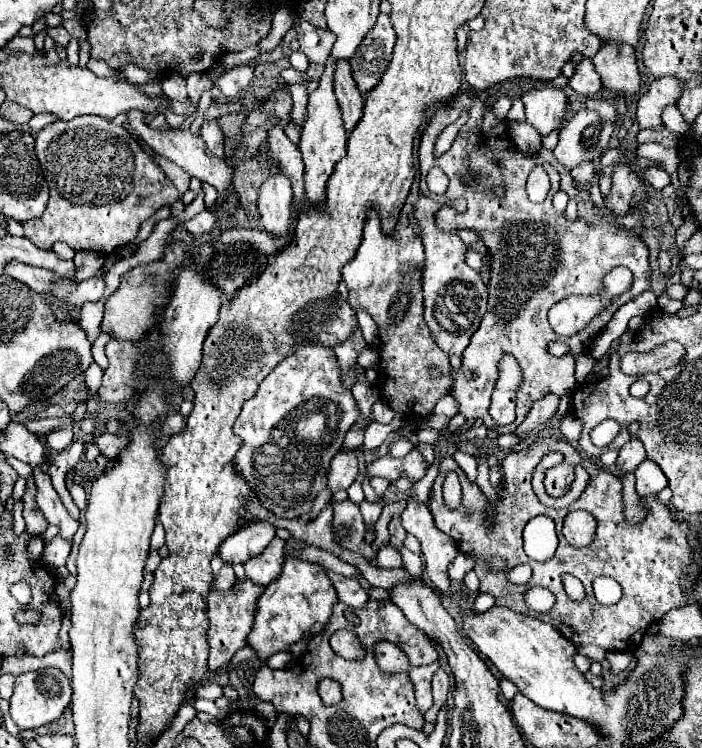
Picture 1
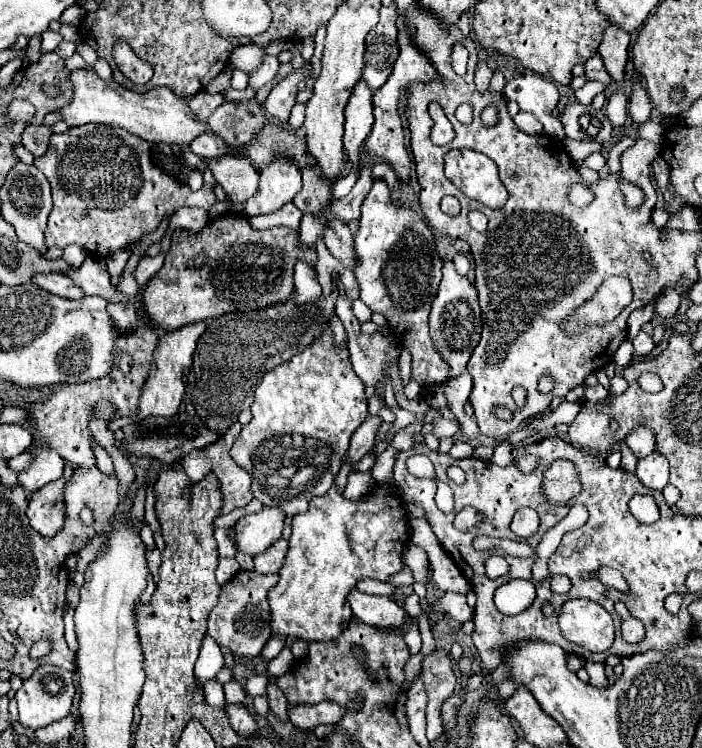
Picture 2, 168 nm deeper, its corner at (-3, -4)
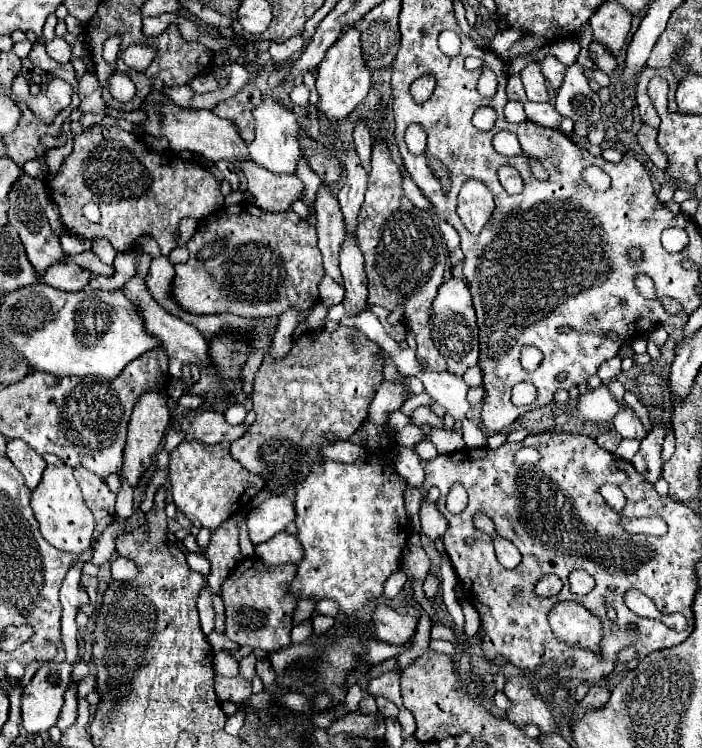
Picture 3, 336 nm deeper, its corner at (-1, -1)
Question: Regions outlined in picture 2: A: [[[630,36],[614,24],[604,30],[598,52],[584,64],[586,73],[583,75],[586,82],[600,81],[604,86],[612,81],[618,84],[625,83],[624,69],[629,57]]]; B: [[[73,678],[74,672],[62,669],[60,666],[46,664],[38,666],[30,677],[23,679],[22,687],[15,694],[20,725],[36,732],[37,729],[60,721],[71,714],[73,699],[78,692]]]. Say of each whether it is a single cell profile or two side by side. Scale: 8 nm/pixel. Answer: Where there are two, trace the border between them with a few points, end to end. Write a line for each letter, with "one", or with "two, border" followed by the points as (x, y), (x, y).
A: two, border (598, 52), (606, 73), (613, 80)
B: one

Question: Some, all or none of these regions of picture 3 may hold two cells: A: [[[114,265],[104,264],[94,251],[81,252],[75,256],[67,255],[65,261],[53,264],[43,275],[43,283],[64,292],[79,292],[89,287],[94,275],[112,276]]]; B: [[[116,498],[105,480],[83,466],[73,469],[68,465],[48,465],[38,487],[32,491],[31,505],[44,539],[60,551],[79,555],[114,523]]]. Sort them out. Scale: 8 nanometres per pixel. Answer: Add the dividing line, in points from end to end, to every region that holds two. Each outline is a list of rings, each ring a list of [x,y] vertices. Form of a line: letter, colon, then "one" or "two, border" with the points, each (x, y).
A: two, border (64, 262), (73, 261), (85, 267), (93, 275)
B: two, border (72, 468), (71, 474), (80, 488), (83, 501), (93, 515), (93, 540)

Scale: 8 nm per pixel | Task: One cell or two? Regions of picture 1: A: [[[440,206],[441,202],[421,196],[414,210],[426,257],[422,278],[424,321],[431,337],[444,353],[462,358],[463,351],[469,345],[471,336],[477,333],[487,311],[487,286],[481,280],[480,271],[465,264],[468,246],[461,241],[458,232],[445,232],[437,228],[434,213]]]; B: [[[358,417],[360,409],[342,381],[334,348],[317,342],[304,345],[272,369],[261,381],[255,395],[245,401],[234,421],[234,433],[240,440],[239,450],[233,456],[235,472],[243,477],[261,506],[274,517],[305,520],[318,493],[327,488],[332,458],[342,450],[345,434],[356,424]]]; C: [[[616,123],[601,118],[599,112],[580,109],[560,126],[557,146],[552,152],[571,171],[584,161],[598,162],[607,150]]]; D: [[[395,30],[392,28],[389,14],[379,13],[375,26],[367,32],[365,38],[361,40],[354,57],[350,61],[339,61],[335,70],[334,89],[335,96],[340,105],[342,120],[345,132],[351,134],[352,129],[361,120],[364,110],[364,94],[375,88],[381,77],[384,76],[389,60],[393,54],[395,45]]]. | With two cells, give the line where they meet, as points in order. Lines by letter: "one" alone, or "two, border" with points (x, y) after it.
A: one
B: one
C: one
D: two, border (348, 61), (355, 84), (363, 94)

